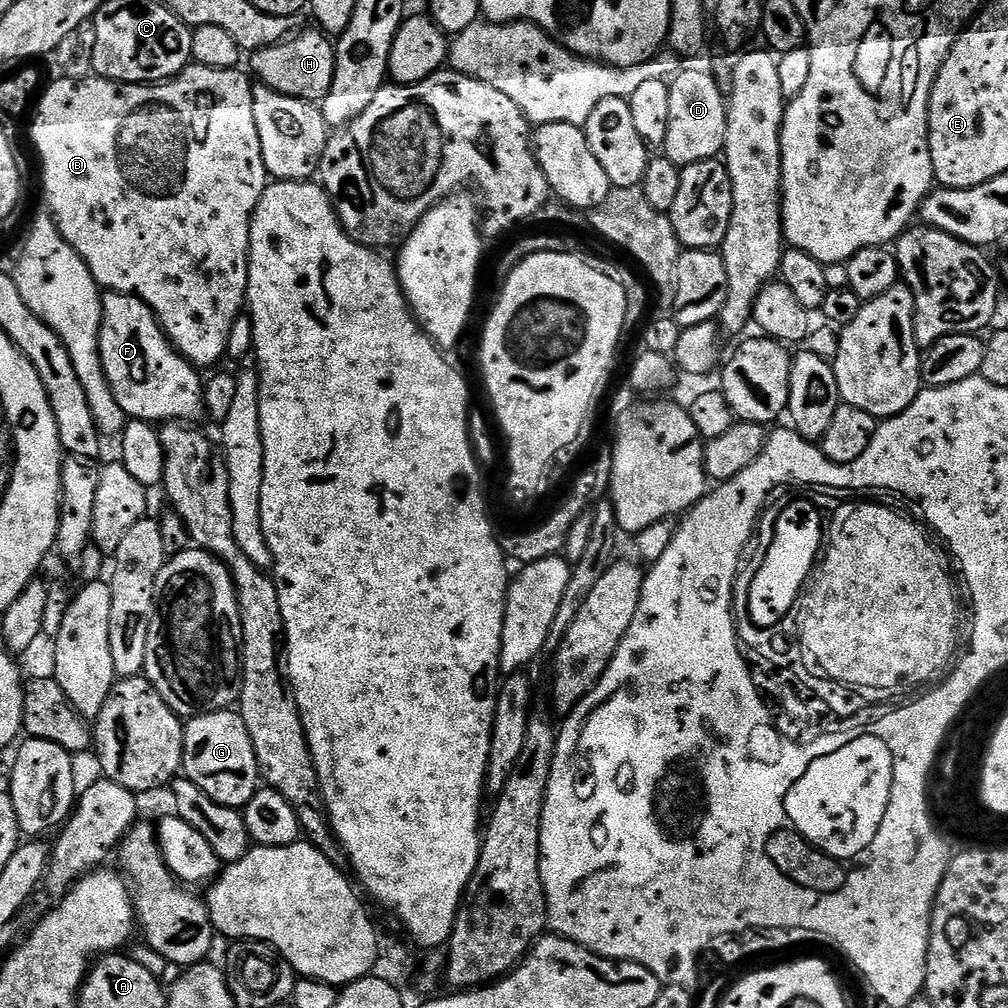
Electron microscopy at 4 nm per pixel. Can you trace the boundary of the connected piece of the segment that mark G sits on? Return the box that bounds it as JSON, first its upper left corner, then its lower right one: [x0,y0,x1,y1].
[182,711,262,810]

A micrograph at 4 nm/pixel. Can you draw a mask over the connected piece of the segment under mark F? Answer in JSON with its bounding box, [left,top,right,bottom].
[100,290,204,422]

